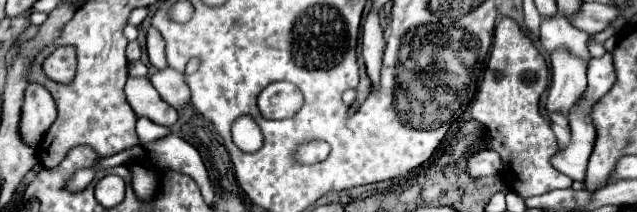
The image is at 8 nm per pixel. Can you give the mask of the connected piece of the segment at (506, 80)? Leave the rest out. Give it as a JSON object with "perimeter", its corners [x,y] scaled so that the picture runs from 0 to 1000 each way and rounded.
{"perimeter":[[[788,85],[779,113],[776,179],[772,179],[772,245],[766,283],[766,321],[760,340],[760,368],[754,387],[754,425],[747,472],[738,491],[738,538],[744,566],[750,566],[766,613],[766,698],[779,708],[791,764],[791,792],[785,811],[788,849],[801,877],[804,906],[816,925],[845,925],[873,887],[895,887],[898,849],[882,830],[867,774],[867,736],[873,736],[881,698],[874,651],[867,623],[863,547],[856,552],[845,519],[845,481],[851,434],[860,415],[860,302],[854,264],[838,226],[835,189],[826,170],[826,151],[813,123],[804,85]]]}

